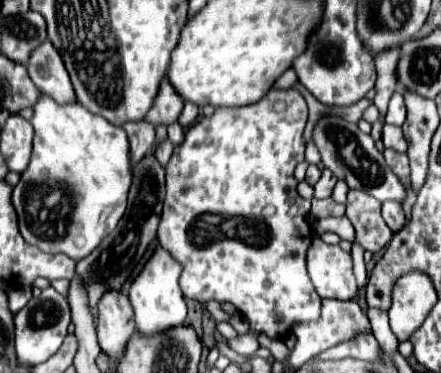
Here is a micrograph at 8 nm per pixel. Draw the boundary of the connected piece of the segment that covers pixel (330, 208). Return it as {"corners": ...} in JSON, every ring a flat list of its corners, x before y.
{"corners":[[330,197,328,199,312,199,312,215,314,219,324,219,324,217,338,217,338,215,344,215,344,205,338,205,334,203]]}

